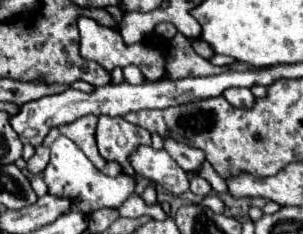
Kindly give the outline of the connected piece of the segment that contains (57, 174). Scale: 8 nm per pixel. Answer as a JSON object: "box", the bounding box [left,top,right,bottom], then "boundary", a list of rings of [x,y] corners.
{"box":[42,136,134,216],"boundary":[[[60,136],[52,144],[50,162],[42,172],[42,178],[50,194],[70,196],[70,200],[74,200],[74,208],[70,210],[82,212],[86,216],[90,216],[94,210],[100,210],[100,208],[120,208],[122,202],[134,192],[134,182],[126,174],[118,174],[116,178],[104,176],[100,170],[94,168],[94,164],[84,156],[84,152],[66,136]]]}

